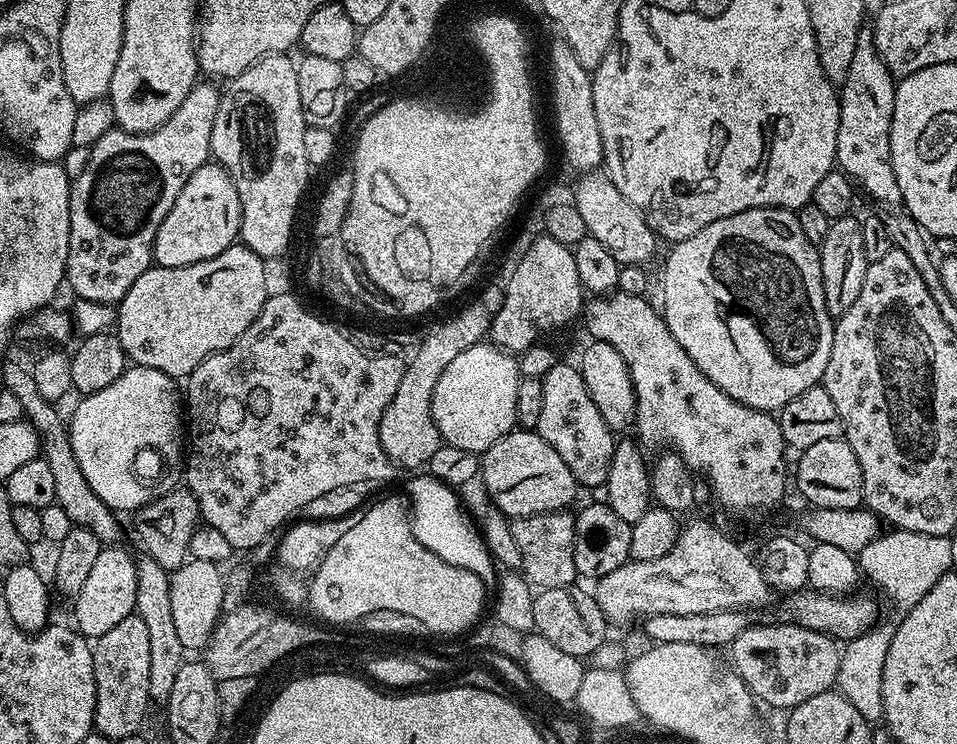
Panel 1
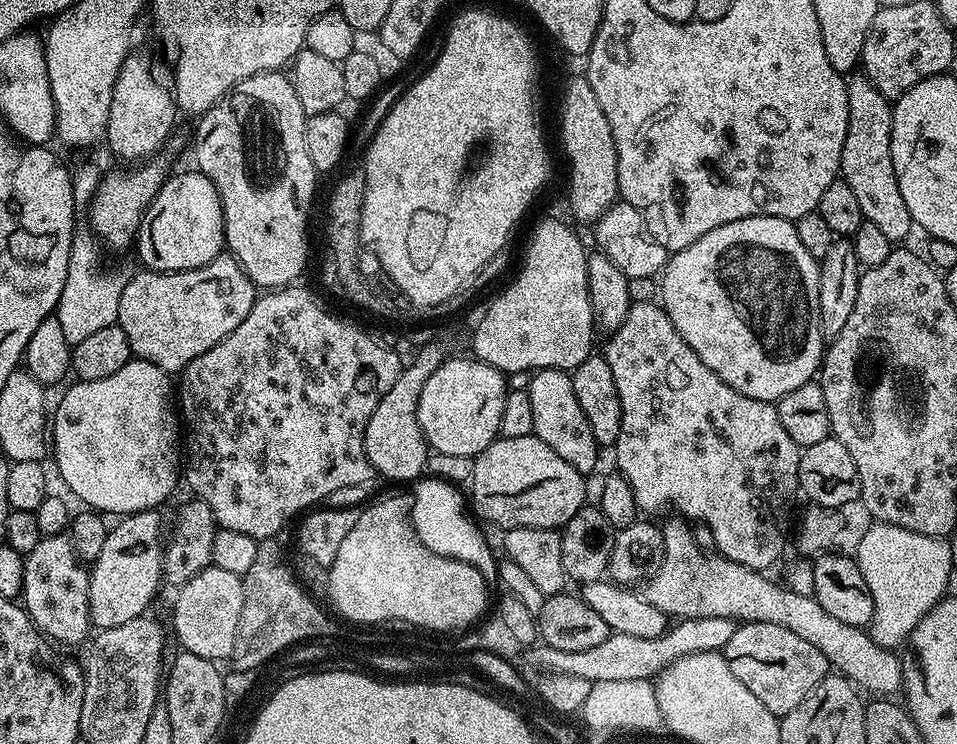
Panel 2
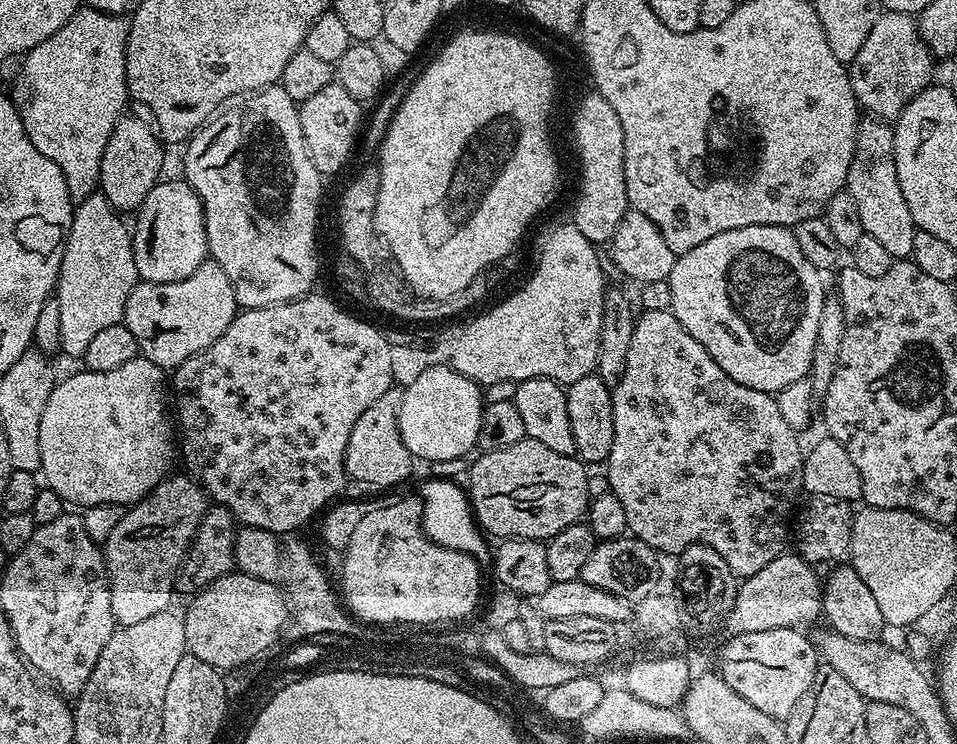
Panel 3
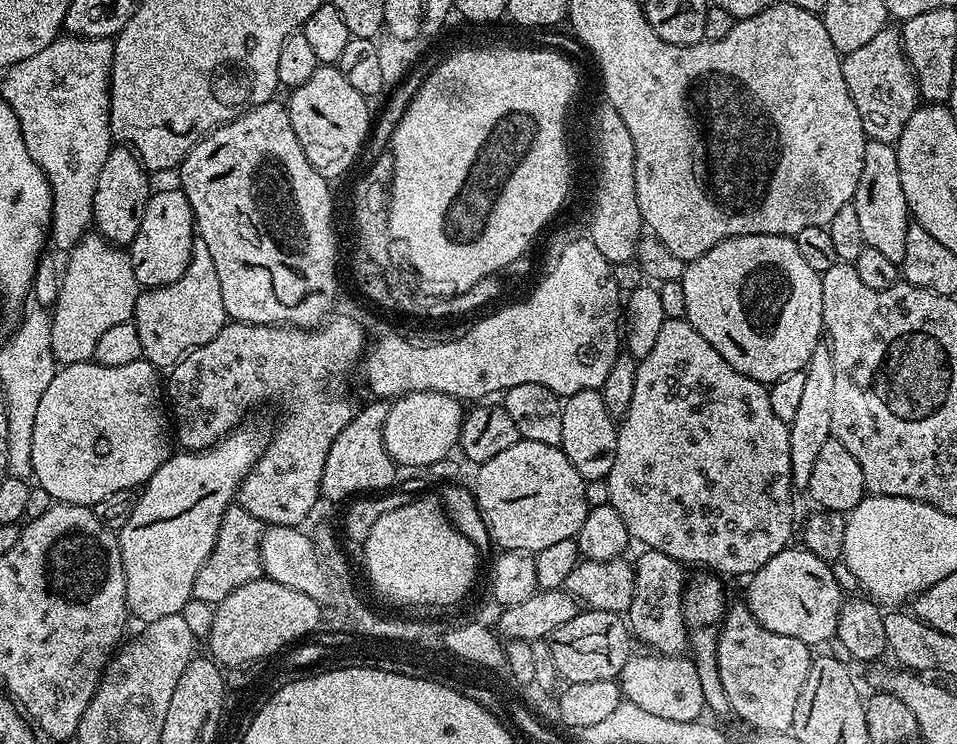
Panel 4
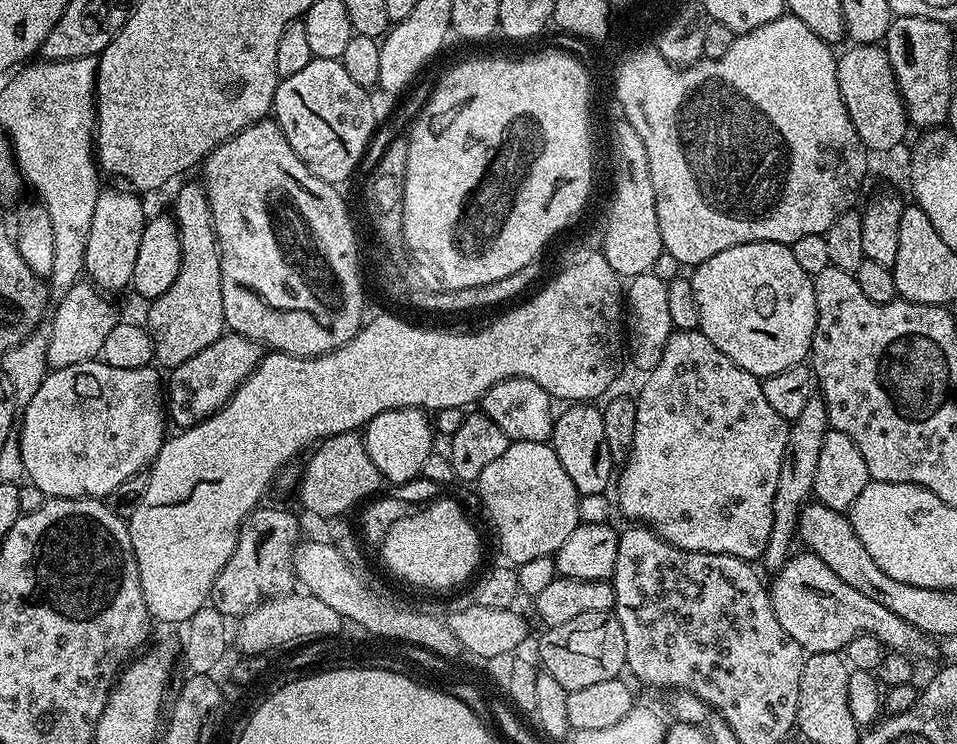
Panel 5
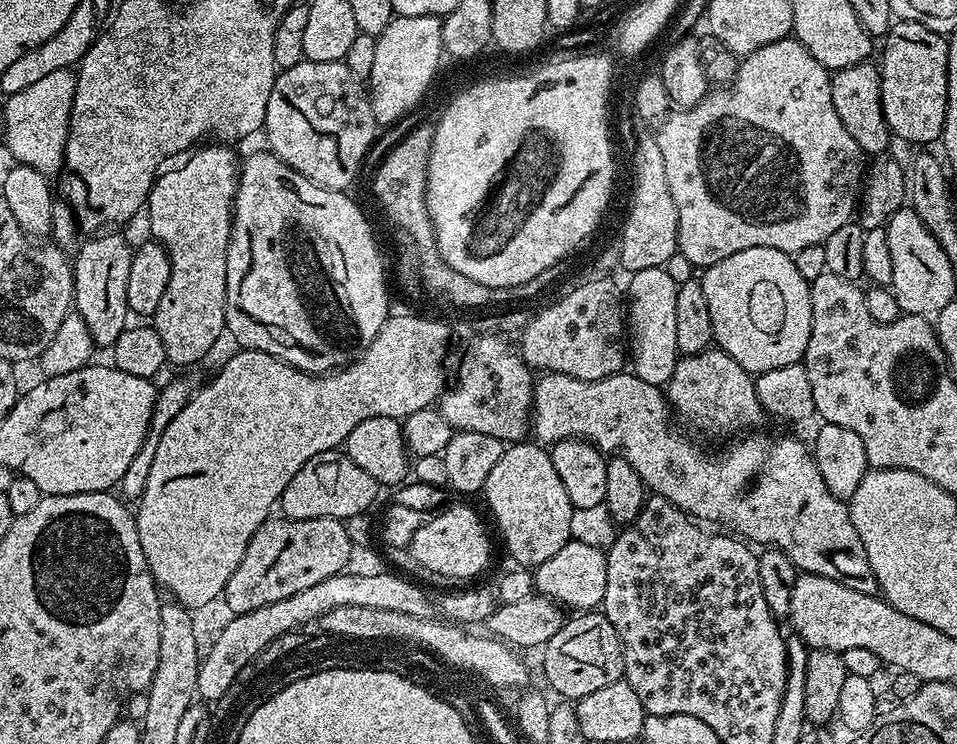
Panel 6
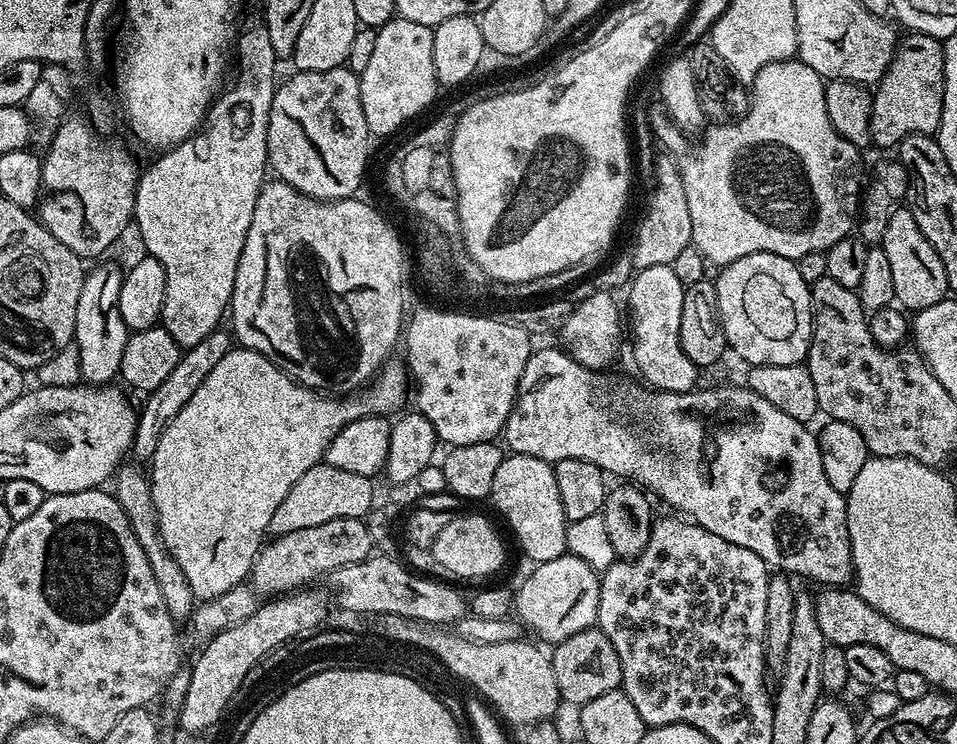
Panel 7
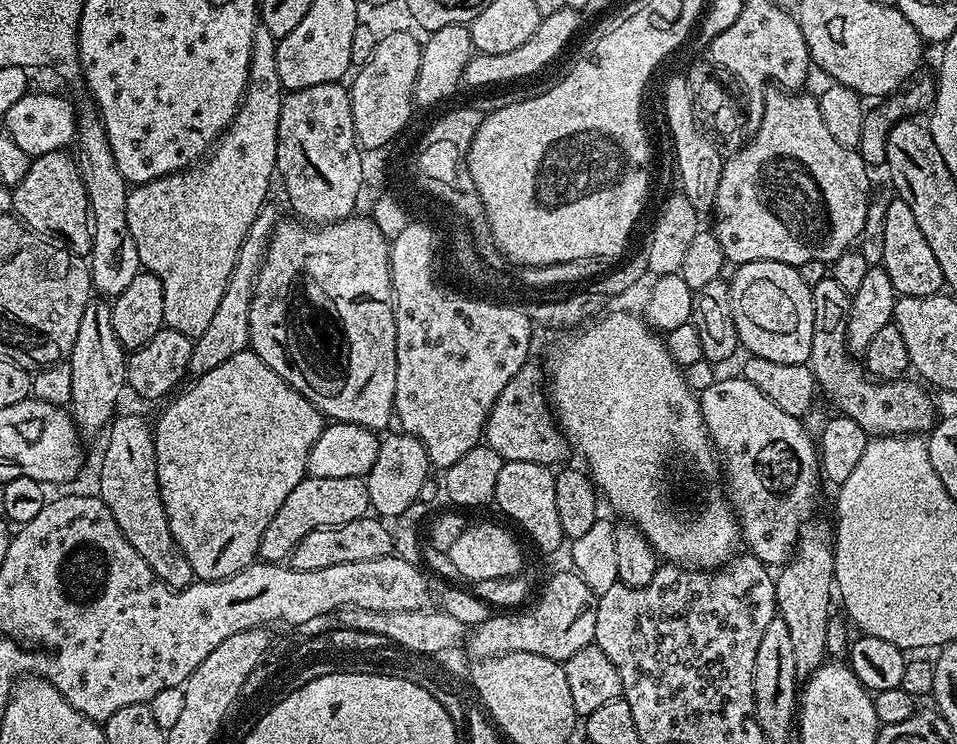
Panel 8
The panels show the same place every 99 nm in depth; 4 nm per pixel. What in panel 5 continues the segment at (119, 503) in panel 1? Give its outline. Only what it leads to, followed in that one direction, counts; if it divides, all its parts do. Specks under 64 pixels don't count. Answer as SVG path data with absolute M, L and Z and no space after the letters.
M97 358L78 362L78 366L66 366L65 368L54 368L44 377L42 386L38 386L38 394L30 398L30 402L23 405L22 415L18 420L18 439L22 450L22 462L24 463L24 476L38 490L42 490L45 497L57 500L79 500L81 498L107 498L110 490L122 486L132 476L139 476L156 459L158 450L163 446L166 439L164 424L166 425L166 388L162 383L162 376L155 372L155 367L149 366L138 370L118 370L118 366L110 366L103 360Z

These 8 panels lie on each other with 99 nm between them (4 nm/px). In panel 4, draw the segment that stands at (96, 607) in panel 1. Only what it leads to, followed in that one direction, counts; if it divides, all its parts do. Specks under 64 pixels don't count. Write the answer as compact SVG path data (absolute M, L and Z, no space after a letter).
M245 422L210 449L202 452L177 451L162 466L158 466L156 473L143 485L136 504L118 528L122 570L126 574L126 602L129 613L135 619L137 616L141 622L149 622L182 612L192 598L198 570L202 570L206 558L210 558L210 550L214 550L222 514L226 514L235 501L236 491L264 453L269 439L267 431L264 433L258 425Z

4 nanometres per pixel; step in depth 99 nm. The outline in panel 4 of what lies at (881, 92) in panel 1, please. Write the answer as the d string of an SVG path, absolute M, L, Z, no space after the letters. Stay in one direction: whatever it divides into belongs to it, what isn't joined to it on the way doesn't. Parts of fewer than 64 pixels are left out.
M869 140L866 158L862 158L862 178L858 178L858 190L854 190L851 204L858 213L865 248L878 250L898 266L906 258L906 230L910 213L906 194L902 194L902 178L898 178L898 154L893 145Z

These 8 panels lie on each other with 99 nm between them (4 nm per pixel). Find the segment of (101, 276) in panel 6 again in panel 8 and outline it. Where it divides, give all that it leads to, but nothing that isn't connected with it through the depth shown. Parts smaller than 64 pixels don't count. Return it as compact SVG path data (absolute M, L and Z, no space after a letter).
M93 298L88 301L86 314L82 314L82 326L78 326L72 355L67 357L66 363L70 366L72 379L72 420L85 437L96 436L100 431L101 435L117 415L116 403L126 392L126 349L118 342L118 334L114 334L112 305L107 299Z

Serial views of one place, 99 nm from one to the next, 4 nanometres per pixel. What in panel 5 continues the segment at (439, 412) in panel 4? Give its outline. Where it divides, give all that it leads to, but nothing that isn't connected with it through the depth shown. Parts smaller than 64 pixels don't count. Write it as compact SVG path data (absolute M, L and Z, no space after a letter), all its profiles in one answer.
M395 408L386 410L375 416L362 429L366 454L370 454L370 462L378 466L381 477L392 484L404 484L421 475L424 463L434 452L432 436L434 424L429 413L423 408Z

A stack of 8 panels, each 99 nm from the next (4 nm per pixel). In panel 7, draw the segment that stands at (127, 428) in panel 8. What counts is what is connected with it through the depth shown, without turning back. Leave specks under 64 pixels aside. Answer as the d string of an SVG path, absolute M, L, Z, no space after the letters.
M124 462L114 473L114 495L126 518L130 530L134 530L134 538L138 538L138 546L146 554L146 562L150 571L154 573L154 582L158 582L158 590L166 602L166 610L170 610L173 620L177 622L187 621L194 611L197 603L195 594L190 590L190 582L186 582L186 576L182 574L182 568L178 562L166 550L166 546L160 537L160 527L156 515L156 507L152 501L152 482L139 463Z

